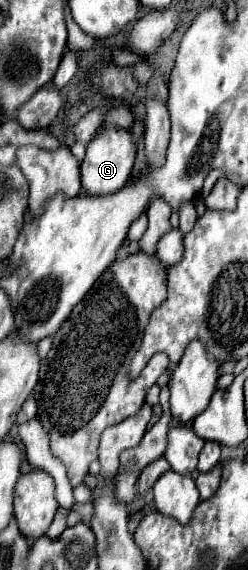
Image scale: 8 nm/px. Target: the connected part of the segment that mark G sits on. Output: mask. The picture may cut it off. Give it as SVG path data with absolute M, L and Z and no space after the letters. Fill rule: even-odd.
M103 129L87 145L87 155L81 163L81 185L87 195L111 195L127 185L135 161L135 143L127 129Z

